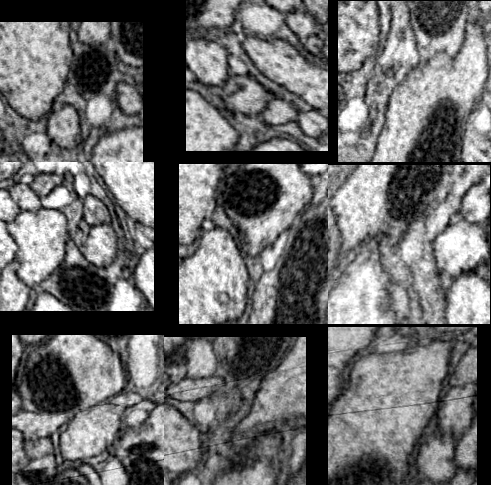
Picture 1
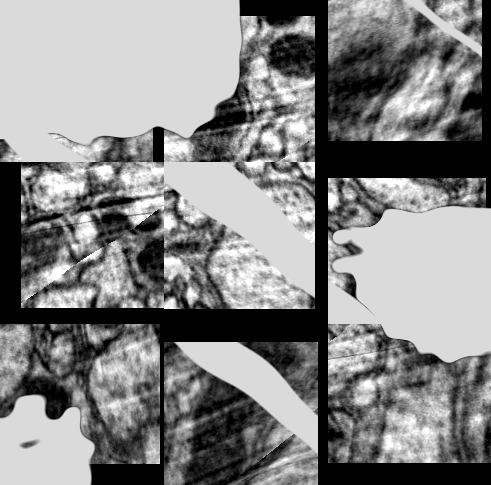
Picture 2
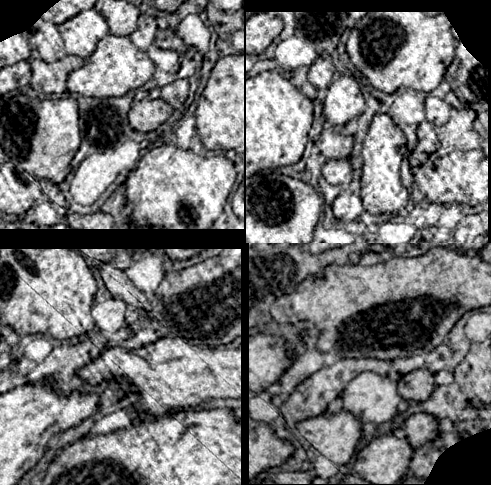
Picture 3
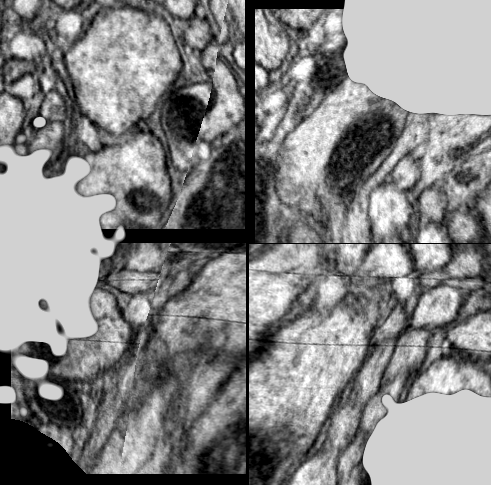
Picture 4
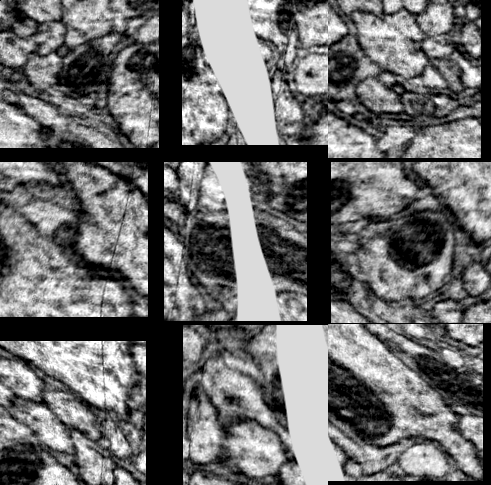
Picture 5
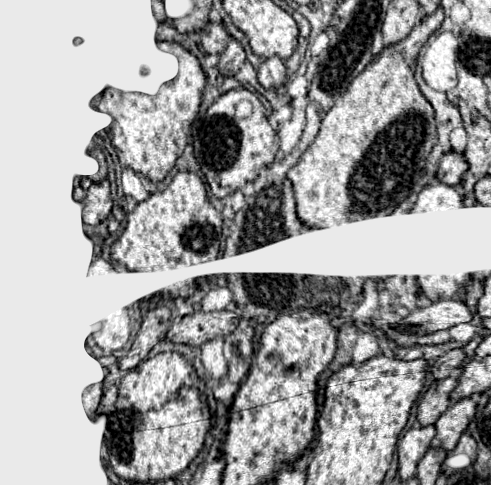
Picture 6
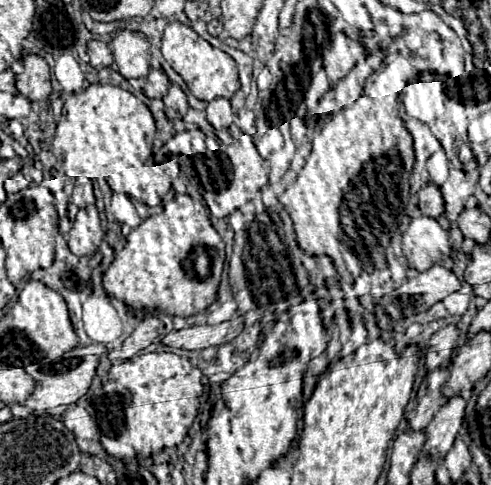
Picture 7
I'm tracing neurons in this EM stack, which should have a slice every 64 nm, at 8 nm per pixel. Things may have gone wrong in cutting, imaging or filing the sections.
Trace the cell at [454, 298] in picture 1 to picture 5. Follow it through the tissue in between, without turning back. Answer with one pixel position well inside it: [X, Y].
[205, 438]

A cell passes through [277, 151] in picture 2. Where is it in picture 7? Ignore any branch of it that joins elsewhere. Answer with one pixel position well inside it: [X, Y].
[432, 200]

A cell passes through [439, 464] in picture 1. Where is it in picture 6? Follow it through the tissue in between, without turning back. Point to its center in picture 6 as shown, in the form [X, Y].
[413, 446]

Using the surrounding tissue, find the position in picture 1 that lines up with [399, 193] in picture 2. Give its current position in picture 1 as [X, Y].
[294, 75]

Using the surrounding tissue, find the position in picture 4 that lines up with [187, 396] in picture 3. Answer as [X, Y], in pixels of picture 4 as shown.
[273, 314]

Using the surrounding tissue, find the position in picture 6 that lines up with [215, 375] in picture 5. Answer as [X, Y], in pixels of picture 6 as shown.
[390, 311]

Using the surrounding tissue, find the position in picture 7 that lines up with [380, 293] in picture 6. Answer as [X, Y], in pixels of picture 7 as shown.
[375, 265]

